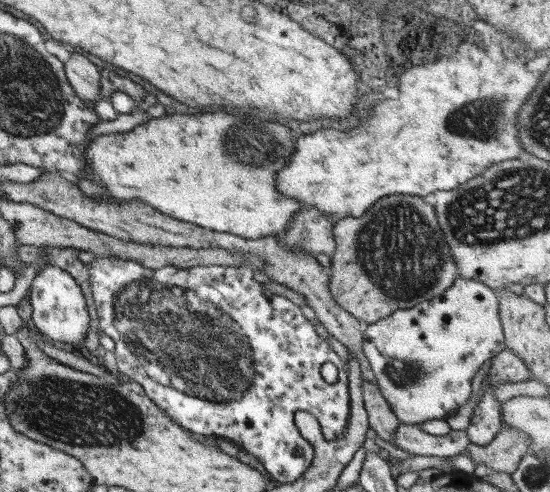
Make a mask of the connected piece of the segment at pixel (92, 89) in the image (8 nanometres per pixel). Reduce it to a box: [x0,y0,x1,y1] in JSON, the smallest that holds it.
[63,53,101,103]

